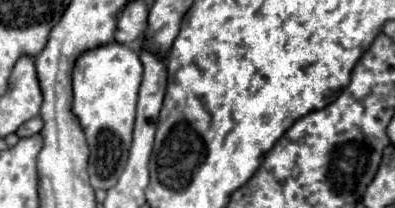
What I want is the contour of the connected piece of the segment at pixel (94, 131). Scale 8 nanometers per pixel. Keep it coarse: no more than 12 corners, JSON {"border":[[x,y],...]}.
{"border":[[108,42],[74,66],[74,114],[90,184],[118,182],[142,62]]}

